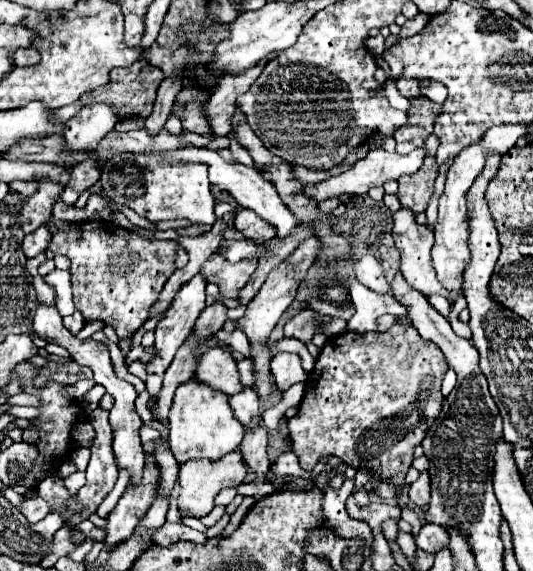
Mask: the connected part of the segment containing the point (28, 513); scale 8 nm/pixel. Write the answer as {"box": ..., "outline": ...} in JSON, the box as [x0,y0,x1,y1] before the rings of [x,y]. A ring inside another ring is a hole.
{"box":[22,496,50,524],"outline":[[[36,496],[32,500],[24,500],[24,504],[22,504],[22,514],[32,524],[34,522],[40,522],[42,518],[46,518],[48,512],[50,512],[50,504],[44,498],[40,498],[40,496]]]}

